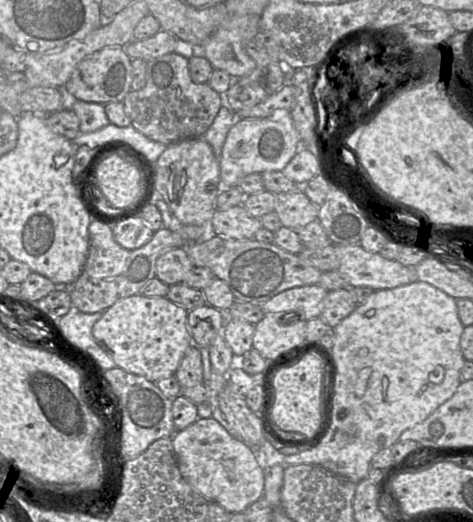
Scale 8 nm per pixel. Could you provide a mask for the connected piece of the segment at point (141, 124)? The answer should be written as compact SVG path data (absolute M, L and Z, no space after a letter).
M175 52L147 61L146 85L139 91L130 90L123 100L125 112L131 120L131 125L151 140L171 145L180 140L202 138L214 122L221 107L229 105L224 95L219 95L208 83L194 83L190 76L189 59Z

